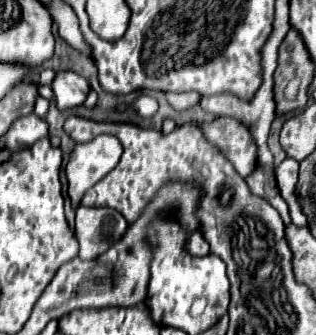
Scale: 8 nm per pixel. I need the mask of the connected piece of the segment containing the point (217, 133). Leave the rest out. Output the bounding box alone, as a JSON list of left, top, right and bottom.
[202,117,258,177]

